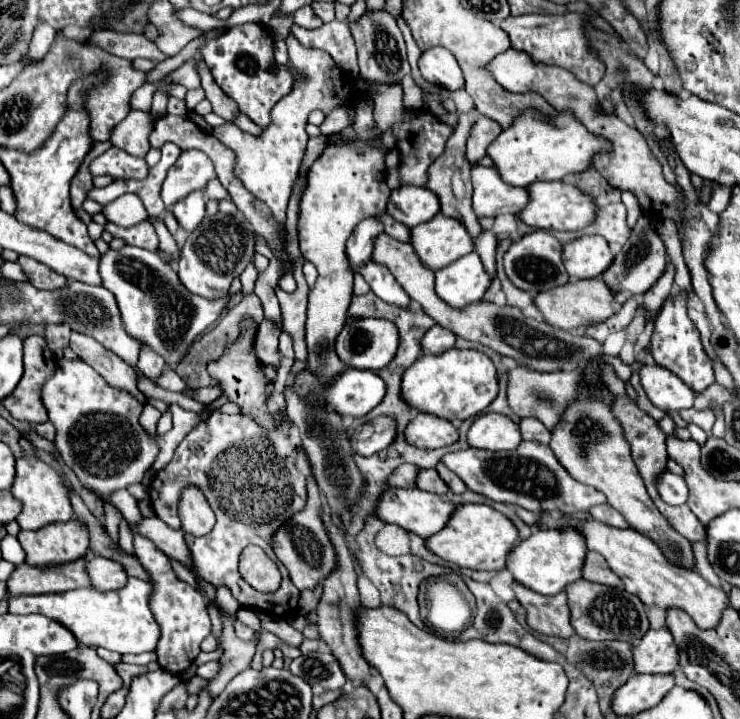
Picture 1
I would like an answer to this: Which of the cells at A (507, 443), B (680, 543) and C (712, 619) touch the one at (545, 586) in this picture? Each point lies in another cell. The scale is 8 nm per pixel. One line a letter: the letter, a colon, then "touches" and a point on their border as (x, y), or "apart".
A: apart
B: apart
C: touches (567, 530)

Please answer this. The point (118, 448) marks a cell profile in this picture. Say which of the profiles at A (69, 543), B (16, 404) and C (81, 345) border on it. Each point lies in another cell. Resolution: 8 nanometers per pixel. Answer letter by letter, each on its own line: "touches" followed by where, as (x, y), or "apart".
A: apart
B: touches (41, 391)
C: touches (109, 382)

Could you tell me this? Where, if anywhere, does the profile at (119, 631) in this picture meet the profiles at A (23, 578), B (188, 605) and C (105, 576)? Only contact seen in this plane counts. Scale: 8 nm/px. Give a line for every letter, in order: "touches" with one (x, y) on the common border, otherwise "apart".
A: touches (48, 593)
B: touches (153, 615)
C: touches (111, 590)

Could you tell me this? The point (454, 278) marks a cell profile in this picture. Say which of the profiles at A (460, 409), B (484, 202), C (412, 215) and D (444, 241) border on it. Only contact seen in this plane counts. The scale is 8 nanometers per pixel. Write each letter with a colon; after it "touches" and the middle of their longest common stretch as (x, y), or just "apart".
A: apart
B: apart
C: apart
D: touches (454, 261)

